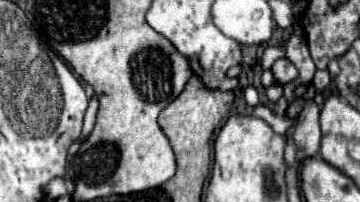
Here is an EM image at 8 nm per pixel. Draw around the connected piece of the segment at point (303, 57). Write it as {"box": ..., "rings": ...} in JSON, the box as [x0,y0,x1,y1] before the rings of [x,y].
{"box":[285,34,315,94],"rings":[[[291,34],[289,42],[287,42],[287,58],[295,64],[295,68],[299,70],[299,78],[293,84],[285,86],[285,94],[291,94],[299,84],[309,84],[313,80],[315,74],[315,64],[309,56],[309,48],[299,44],[299,36]]]}

